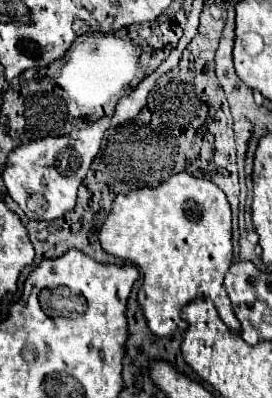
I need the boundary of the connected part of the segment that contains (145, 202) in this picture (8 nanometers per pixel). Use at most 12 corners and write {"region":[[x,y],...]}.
{"region":[[180,172],[120,192],[100,230],[144,272],[156,336],[222,286],[232,214],[214,182]]}

